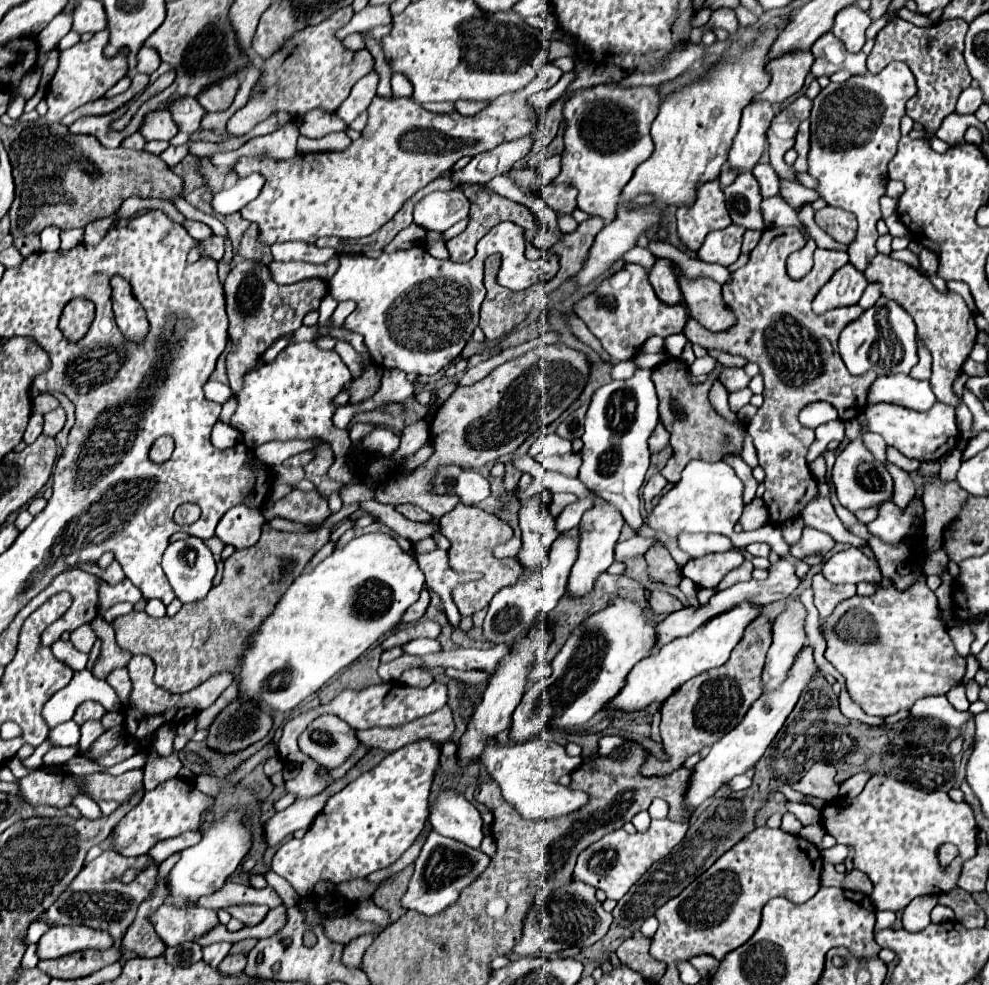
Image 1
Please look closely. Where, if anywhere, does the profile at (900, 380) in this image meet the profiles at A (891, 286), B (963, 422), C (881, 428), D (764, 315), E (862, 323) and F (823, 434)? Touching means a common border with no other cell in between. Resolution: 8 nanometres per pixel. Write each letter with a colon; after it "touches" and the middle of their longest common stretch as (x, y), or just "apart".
A: touches (933, 391)
B: apart
C: touches (903, 405)
D: touches (869, 388)
E: touches (893, 374)
F: apart

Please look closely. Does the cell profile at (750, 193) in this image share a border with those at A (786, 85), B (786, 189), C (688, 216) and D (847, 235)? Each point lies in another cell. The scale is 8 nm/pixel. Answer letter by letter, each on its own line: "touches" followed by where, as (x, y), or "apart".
A: apart
B: apart
C: touches (726, 206)
D: apart

